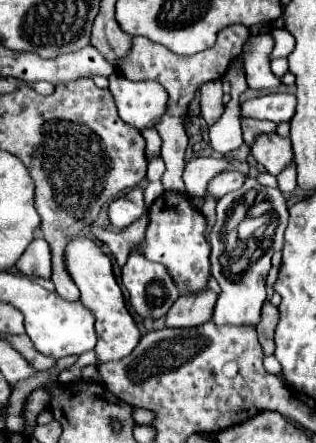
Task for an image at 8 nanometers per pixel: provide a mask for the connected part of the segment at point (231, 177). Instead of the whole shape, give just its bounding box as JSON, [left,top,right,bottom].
[208,171,246,199]

